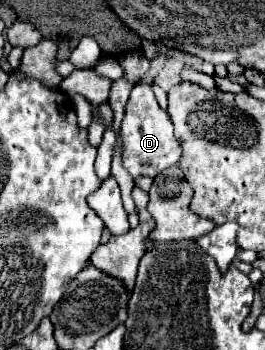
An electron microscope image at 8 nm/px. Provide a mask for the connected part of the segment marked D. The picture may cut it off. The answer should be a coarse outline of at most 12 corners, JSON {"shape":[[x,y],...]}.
{"shape":[[136,83],[120,137],[134,179],[180,161],[168,113]]}

